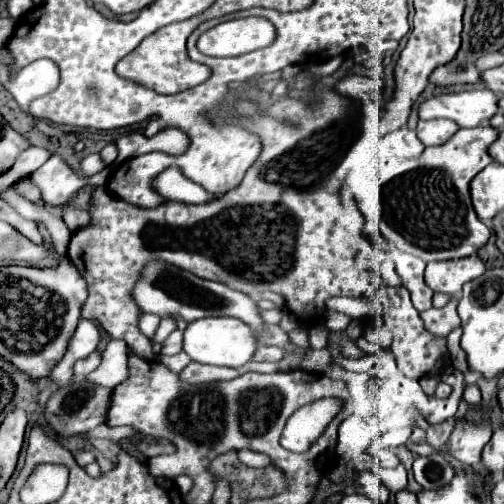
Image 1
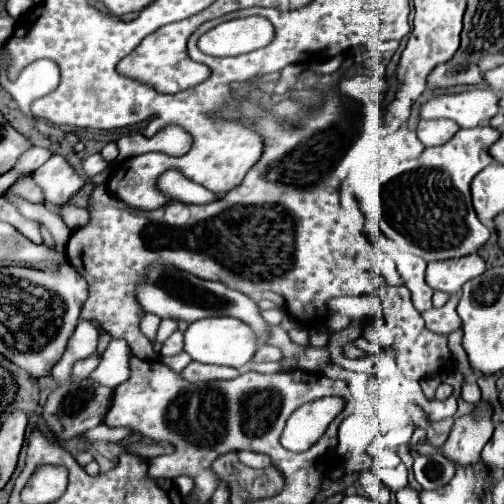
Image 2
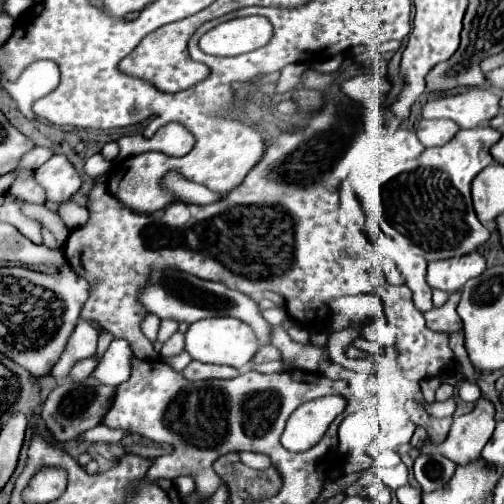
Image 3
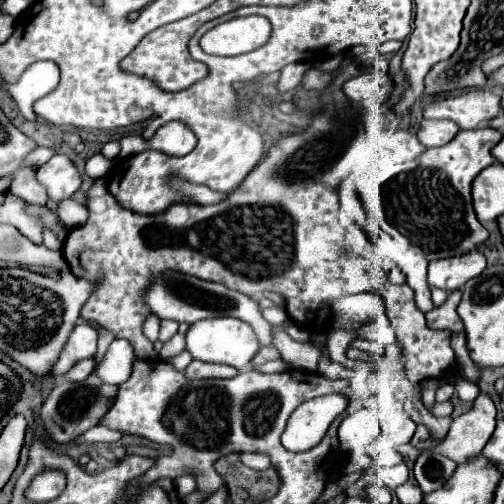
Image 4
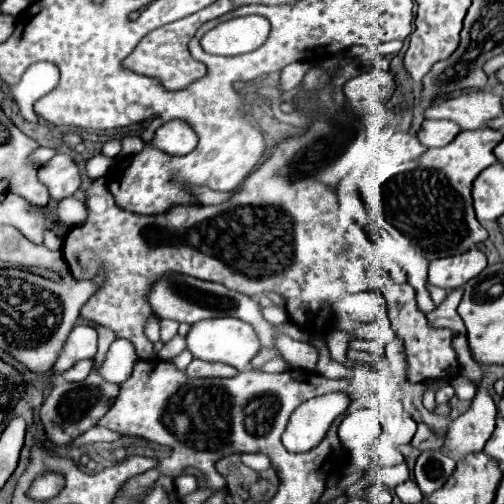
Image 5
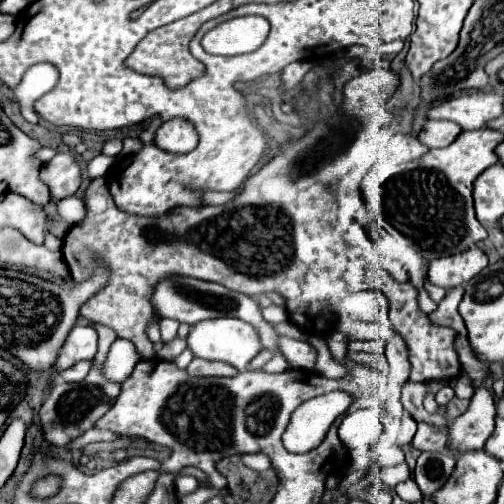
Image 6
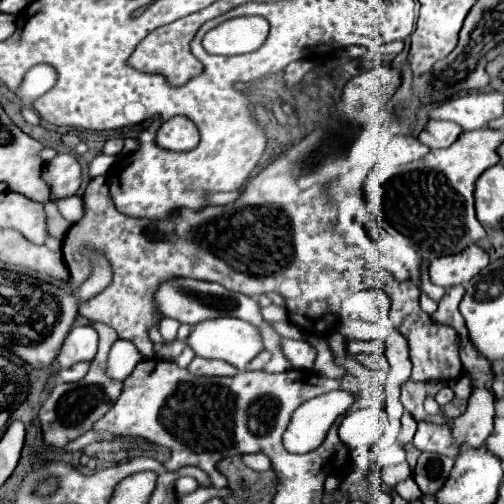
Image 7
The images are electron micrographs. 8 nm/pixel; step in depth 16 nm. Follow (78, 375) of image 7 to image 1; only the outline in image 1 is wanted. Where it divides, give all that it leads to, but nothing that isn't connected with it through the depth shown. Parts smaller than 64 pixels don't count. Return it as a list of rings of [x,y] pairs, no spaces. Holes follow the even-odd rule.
[[[96,350],[88,358],[82,358],[74,364],[74,376],[88,376],[92,370],[96,370],[102,362],[102,352]]]

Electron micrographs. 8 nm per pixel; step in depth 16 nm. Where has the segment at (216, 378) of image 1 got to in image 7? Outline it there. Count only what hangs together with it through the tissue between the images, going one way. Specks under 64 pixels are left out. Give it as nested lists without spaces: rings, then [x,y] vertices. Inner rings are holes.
[[[194,358],[188,366],[188,372],[192,376],[236,376],[238,374],[236,368],[224,364],[222,360],[204,360],[204,358]]]

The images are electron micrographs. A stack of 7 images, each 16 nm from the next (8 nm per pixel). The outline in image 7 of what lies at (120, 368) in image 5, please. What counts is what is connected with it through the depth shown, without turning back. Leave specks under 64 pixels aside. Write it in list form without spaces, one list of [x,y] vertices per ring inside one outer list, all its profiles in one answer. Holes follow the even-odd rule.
[[[118,339],[109,352],[106,374],[110,380],[124,382],[140,360],[142,360],[140,352],[136,352],[136,348],[130,342]]]

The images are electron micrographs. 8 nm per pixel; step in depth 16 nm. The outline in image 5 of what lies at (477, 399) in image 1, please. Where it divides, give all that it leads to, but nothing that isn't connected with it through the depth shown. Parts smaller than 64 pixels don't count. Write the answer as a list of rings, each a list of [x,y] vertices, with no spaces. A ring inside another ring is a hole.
[[[459,375],[449,383],[454,387],[458,398],[462,400],[471,401],[477,393],[477,387],[465,376]]]

